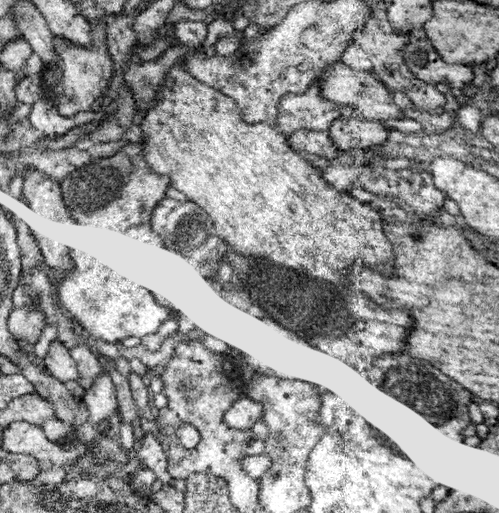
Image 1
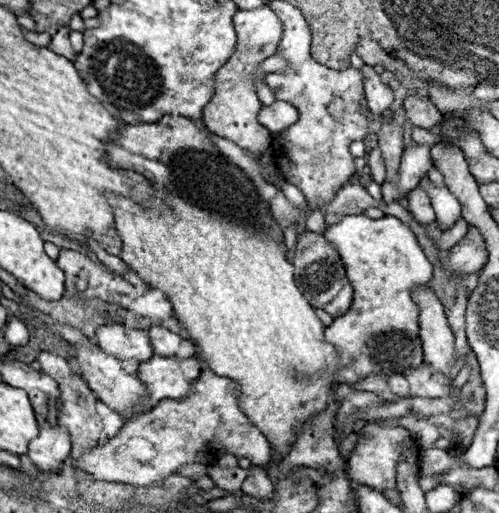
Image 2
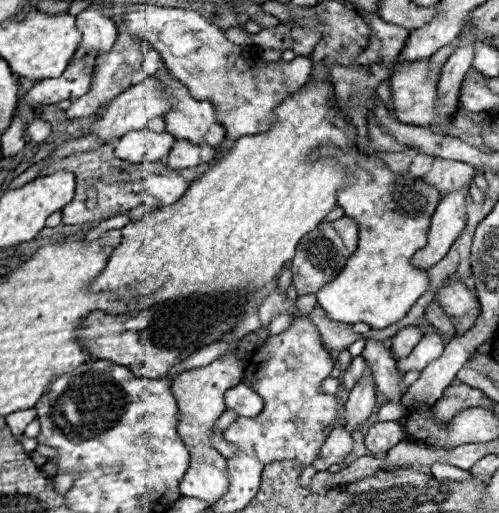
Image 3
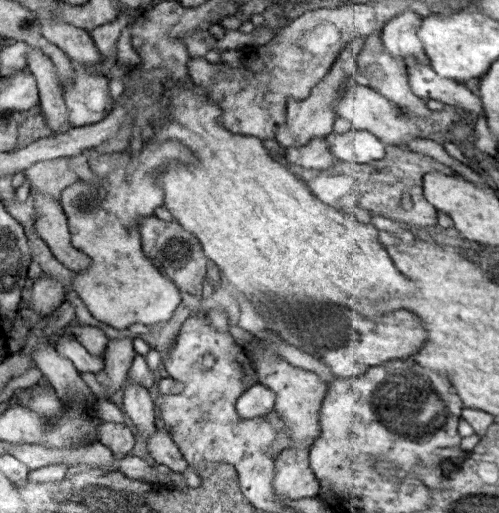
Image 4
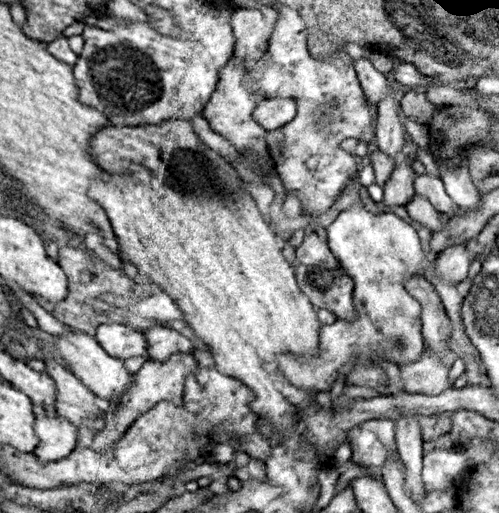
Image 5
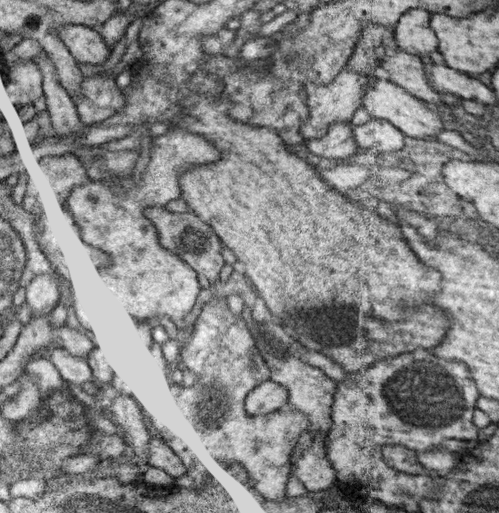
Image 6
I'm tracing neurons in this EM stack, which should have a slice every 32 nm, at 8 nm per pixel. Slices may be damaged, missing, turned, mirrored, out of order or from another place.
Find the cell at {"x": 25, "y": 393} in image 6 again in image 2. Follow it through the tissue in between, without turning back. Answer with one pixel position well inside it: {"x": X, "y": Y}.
{"x": 470, "y": 142}

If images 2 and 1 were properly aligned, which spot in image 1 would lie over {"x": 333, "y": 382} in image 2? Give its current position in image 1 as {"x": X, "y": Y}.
{"x": 147, "y": 141}

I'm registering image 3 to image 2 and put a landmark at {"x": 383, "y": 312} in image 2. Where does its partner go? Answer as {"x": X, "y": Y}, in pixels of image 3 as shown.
{"x": 391, "y": 232}

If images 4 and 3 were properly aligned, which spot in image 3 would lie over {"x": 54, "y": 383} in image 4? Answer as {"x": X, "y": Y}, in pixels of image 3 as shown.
{"x": 444, "y": 383}

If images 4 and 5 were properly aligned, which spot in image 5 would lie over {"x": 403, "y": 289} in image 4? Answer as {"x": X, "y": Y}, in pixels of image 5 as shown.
{"x": 106, "y": 192}

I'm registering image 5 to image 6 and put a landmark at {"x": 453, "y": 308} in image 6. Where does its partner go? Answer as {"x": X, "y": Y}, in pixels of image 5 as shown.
{"x": 79, "y": 158}

